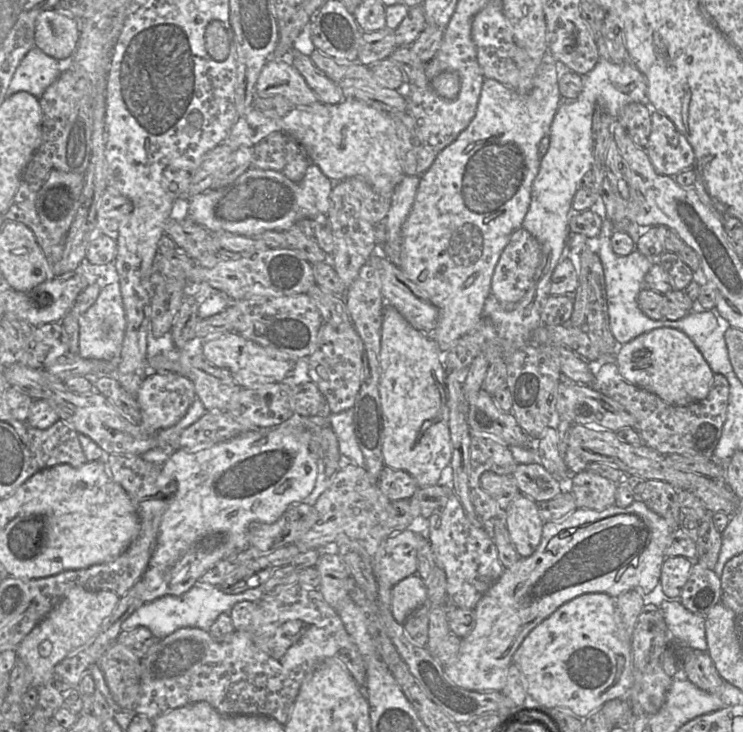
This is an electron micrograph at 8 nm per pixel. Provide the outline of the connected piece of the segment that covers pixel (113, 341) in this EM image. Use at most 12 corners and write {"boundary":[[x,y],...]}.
{"boundary":[[119,282],[80,316],[83,359],[118,361],[126,329]]}

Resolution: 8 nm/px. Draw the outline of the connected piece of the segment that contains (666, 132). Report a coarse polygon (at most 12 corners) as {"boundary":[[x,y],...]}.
{"boundary":[[651,110],[645,149],[655,171],[674,177],[695,153],[661,110]]}

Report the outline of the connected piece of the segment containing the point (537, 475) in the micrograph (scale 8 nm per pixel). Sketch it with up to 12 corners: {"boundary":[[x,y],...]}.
{"boundary":[[518,464],[512,476],[535,502],[561,493],[560,482],[542,464]]}

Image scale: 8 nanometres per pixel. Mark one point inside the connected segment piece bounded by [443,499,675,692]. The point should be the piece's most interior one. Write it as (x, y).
(611, 551)

